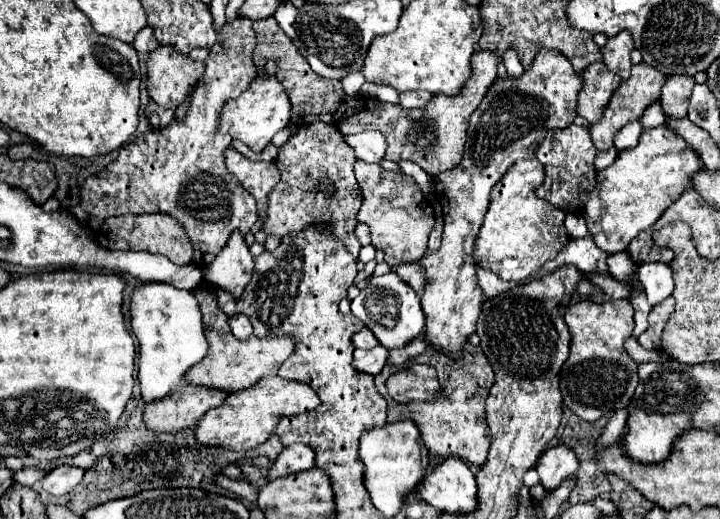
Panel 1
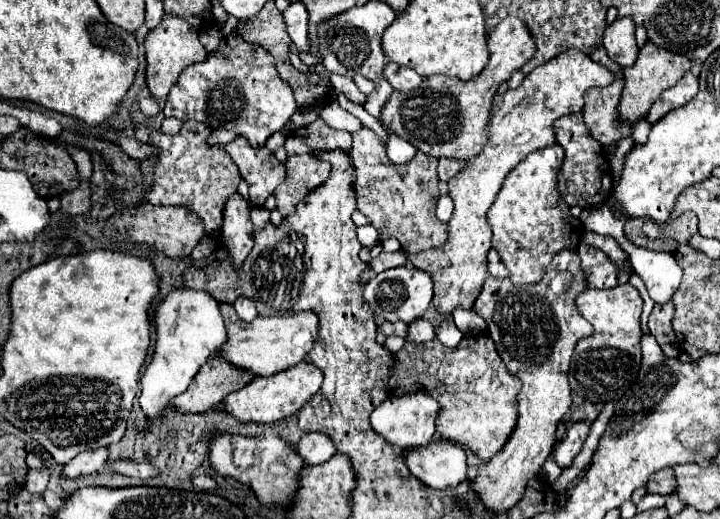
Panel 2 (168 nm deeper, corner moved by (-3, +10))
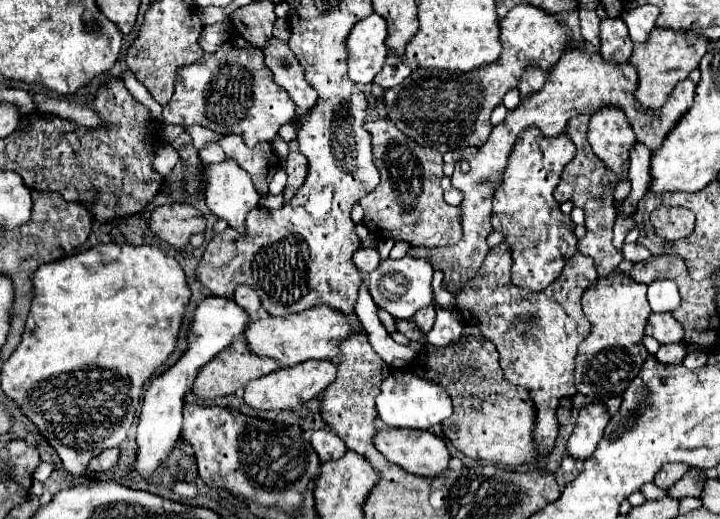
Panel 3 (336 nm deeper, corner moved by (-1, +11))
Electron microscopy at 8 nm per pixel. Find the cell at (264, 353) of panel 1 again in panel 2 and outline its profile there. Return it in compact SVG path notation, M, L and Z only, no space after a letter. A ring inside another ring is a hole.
M220 303L220 313L226 323L228 341L222 345L218 355L234 367L246 369L256 375L274 375L288 367L294 367L312 349L316 339L318 321L314 313L298 313L290 317L262 317L258 315L252 323L244 323L236 317L230 303Z

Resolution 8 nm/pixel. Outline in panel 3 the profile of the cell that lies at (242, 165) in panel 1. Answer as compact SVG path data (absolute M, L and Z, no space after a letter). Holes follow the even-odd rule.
M228 134L218 140L220 148L226 152L228 158L236 160L250 176L254 182L254 188L258 190L260 196L268 194L268 184L272 176L276 174L278 166L278 156L272 150L270 142L256 144L254 148L248 148L238 134Z

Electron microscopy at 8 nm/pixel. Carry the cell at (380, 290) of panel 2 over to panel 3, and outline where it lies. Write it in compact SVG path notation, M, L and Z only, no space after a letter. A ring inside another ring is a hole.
M404 256L400 260L392 260L386 258L382 260L382 264L370 272L366 276L366 286L368 292L372 294L374 302L390 312L394 318L402 318L402 320L410 320L420 308L430 306L432 300L432 264L426 258L412 258L412 256Z

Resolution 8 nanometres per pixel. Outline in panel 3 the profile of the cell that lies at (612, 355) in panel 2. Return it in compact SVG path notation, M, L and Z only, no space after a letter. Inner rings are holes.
M610 274L600 278L582 296L584 314L592 324L590 336L578 346L576 356L576 388L580 394L606 402L612 396L622 396L630 380L638 376L642 364L648 360L648 350L642 344L644 326L652 314L646 300L646 284L634 282L626 274Z

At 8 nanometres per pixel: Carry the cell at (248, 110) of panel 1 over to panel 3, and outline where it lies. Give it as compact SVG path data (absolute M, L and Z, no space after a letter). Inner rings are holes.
M240 36L226 40L214 54L204 54L194 66L182 68L174 96L162 112L166 124L200 124L218 134L240 134L250 148L258 142L274 140L280 126L294 116L296 104L274 84L270 70L264 66L262 52Z

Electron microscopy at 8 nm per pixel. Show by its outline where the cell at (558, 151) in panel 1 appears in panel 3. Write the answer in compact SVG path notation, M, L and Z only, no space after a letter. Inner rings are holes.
M582 114L582 116L576 116L574 120L570 120L568 124L568 132L570 132L570 138L576 138L578 142L578 150L576 150L576 158L564 168L562 172L562 178L560 178L560 184L554 192L554 198L558 202L572 202L574 206L582 208L584 210L584 216L586 216L586 228L588 228L588 234L578 240L578 250L590 258L594 258L594 264L596 264L596 270L600 276L608 276L612 274L618 264L624 260L624 256L612 246L612 226L614 226L614 220L616 220L616 206L614 206L614 190L616 190L616 182L618 182L618 176L614 172L610 172L602 160L598 160L598 156L592 152L592 148L586 148L586 132L588 132L588 122L590 122L590 116L588 114Z

